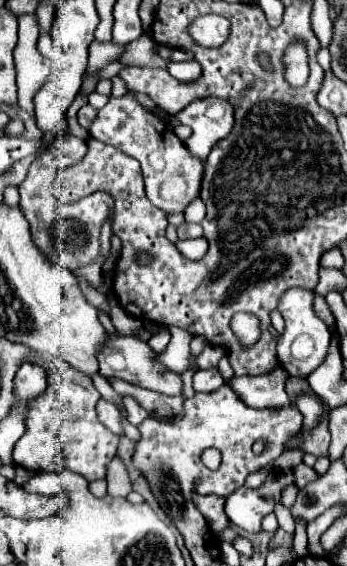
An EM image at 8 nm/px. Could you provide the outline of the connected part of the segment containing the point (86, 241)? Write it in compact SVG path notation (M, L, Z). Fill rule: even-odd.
M67 132L65 136L59 136L51 148L43 153L31 166L29 172L21 184L19 184L19 192L21 192L21 208L29 220L29 228L31 228L31 240L33 244L43 252L43 256L47 256L53 264L59 264L61 268L71 270L77 276L83 276L85 280L89 280L91 288L99 288L103 284L103 262L109 256L109 244L111 244L111 210L115 206L113 196L107 192L93 192L85 198L81 198L79 202L71 204L71 206L57 206L57 185L60 185L61 179L57 181L57 176L63 176L63 168L77 164L83 160L83 156L87 154L87 142L73 136L71 132Z

